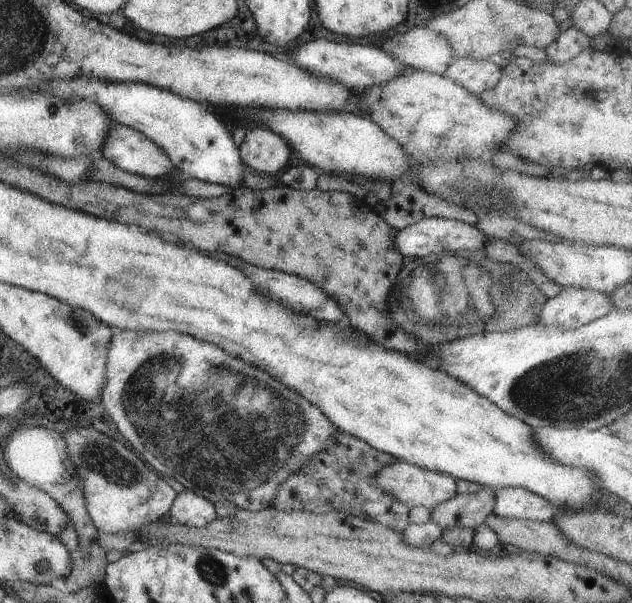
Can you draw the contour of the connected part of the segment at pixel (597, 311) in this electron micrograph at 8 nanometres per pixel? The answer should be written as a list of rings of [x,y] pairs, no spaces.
[[[560,288],[560,292],[556,296],[547,298],[546,302],[542,305],[537,323],[539,326],[577,329],[582,325],[607,315],[612,309],[610,297],[606,293],[593,291],[589,288]]]

